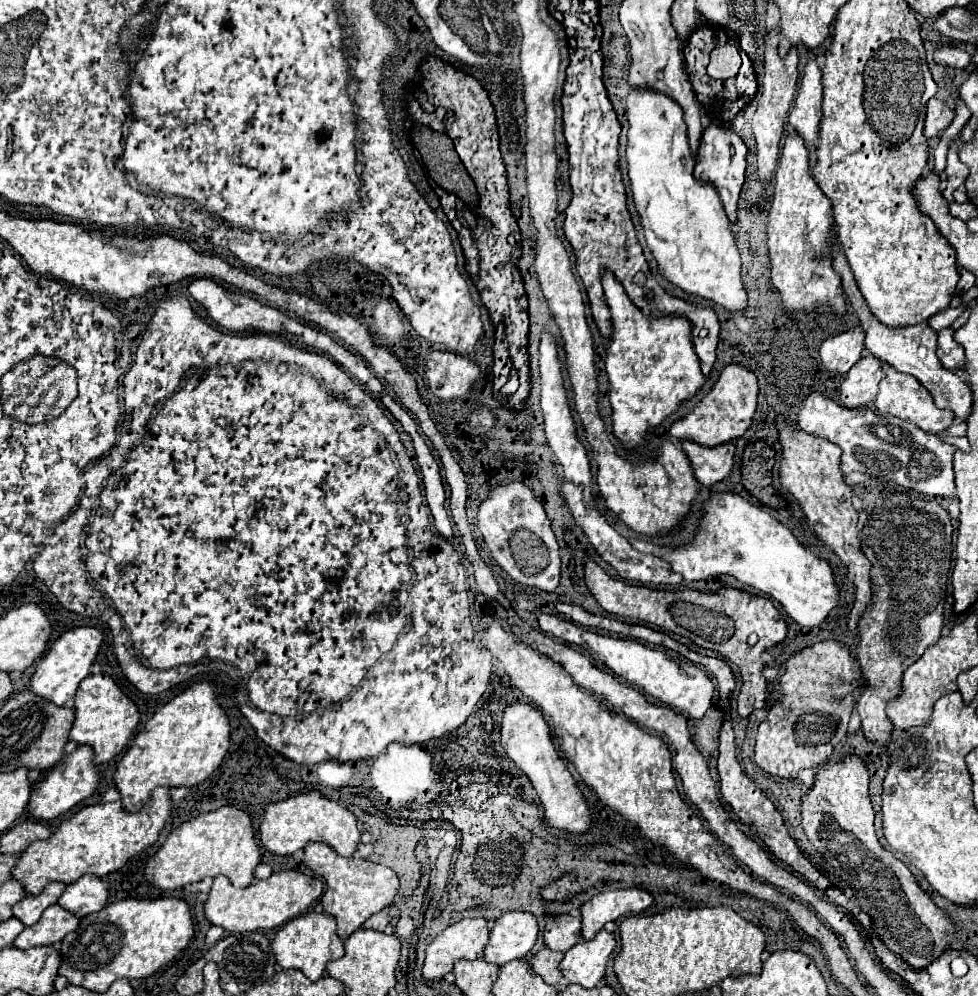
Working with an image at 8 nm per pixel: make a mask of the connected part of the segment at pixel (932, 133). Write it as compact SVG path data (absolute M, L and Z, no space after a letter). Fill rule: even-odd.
M931 98L927 104L927 118L925 118L925 136L935 138L945 128L951 126L955 118L955 110L949 108L945 102L939 102L937 98Z

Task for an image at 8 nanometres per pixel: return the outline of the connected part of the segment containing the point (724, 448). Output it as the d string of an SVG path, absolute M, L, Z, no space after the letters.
M689 440L681 442L685 454L691 460L695 478L699 480L699 484L703 486L713 486L721 480L725 480L735 464L735 446L731 442L715 446L715 448L705 448L699 444L693 444Z

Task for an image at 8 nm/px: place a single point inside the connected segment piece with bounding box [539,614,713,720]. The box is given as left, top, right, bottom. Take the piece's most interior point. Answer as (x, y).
(691, 693)

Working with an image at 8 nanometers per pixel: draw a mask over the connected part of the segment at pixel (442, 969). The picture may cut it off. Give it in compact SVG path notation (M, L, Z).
M463 918L451 924L427 946L423 978L441 980L447 972L451 972L455 960L481 958L487 940L489 926L485 918Z

